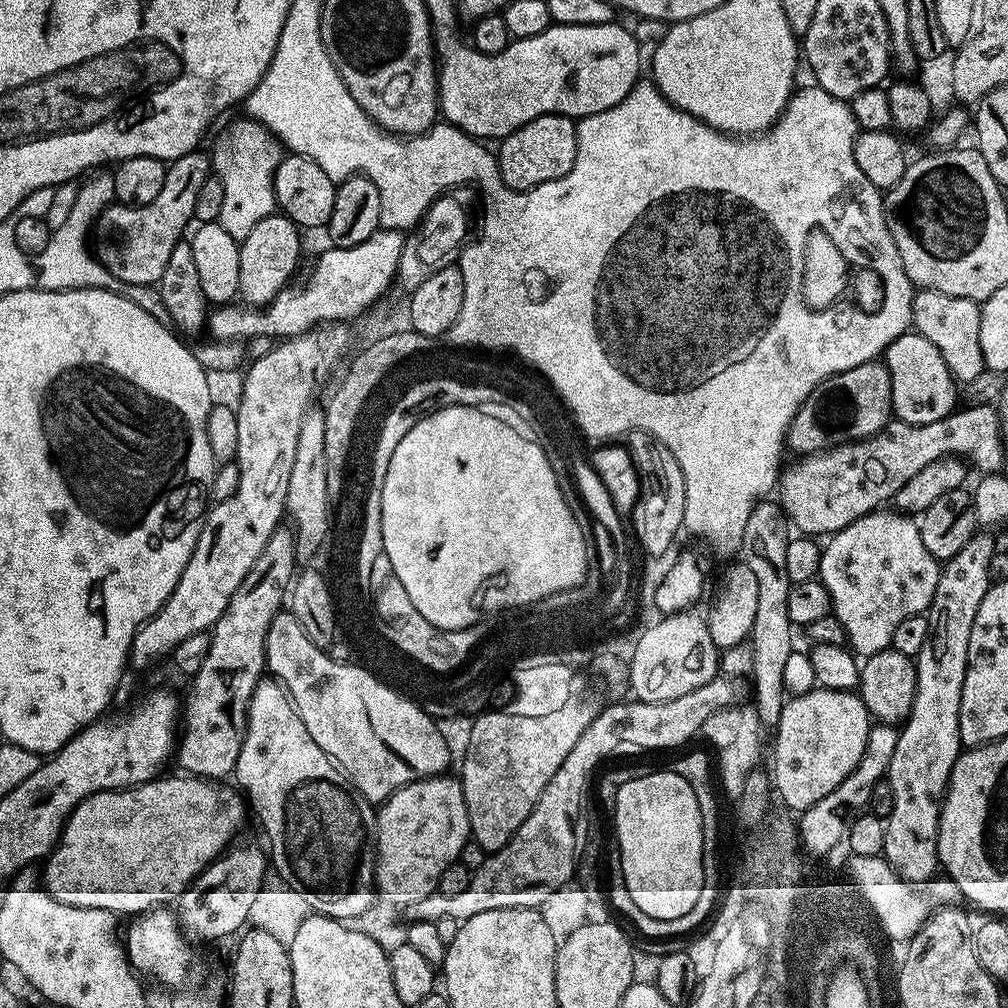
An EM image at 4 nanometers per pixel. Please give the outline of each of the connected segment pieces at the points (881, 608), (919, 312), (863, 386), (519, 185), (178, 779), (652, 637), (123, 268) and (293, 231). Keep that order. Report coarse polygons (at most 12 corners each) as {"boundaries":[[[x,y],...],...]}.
{"boundaries":[[[868,512],[831,533],[818,579],[847,647],[889,651],[941,565],[919,523]],[[929,288],[912,328],[938,348],[953,380],[985,369],[980,304]],[[882,362],[823,380],[794,414],[786,444],[800,456],[836,447],[832,386],[852,407],[839,437],[885,431],[892,387]],[[543,116],[499,141],[500,176],[527,188],[570,174],[576,120]],[[227,783],[95,792],[43,861],[58,902],[147,914],[244,824]],[[694,610],[635,639],[629,689],[675,700],[719,673],[720,649]],[[210,160],[167,165],[154,202],[96,217],[94,255],[123,284],[159,285],[194,220]],[[275,212],[239,250],[239,299],[264,307],[293,279],[299,227]]]}

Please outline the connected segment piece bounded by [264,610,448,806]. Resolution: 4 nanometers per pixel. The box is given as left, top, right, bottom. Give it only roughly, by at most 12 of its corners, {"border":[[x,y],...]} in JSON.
{"border":[[276,613],[264,659],[368,804],[439,776],[448,739]]}

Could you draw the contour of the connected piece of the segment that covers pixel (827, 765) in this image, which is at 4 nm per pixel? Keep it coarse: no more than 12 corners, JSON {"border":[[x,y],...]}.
{"border":[[855,691],[785,699],[770,767],[796,814],[862,762]]}

